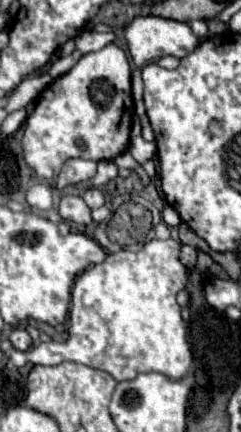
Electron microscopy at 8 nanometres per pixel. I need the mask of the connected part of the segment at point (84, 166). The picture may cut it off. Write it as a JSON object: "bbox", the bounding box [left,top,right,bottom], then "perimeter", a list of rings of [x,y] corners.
{"bbox":[56,159,96,189],"perimeter":[[[70,159],[62,165],[62,171],[56,179],[56,187],[64,189],[70,183],[78,183],[78,181],[86,181],[92,179],[96,175],[96,163],[94,161],[86,161],[86,159]]]}

